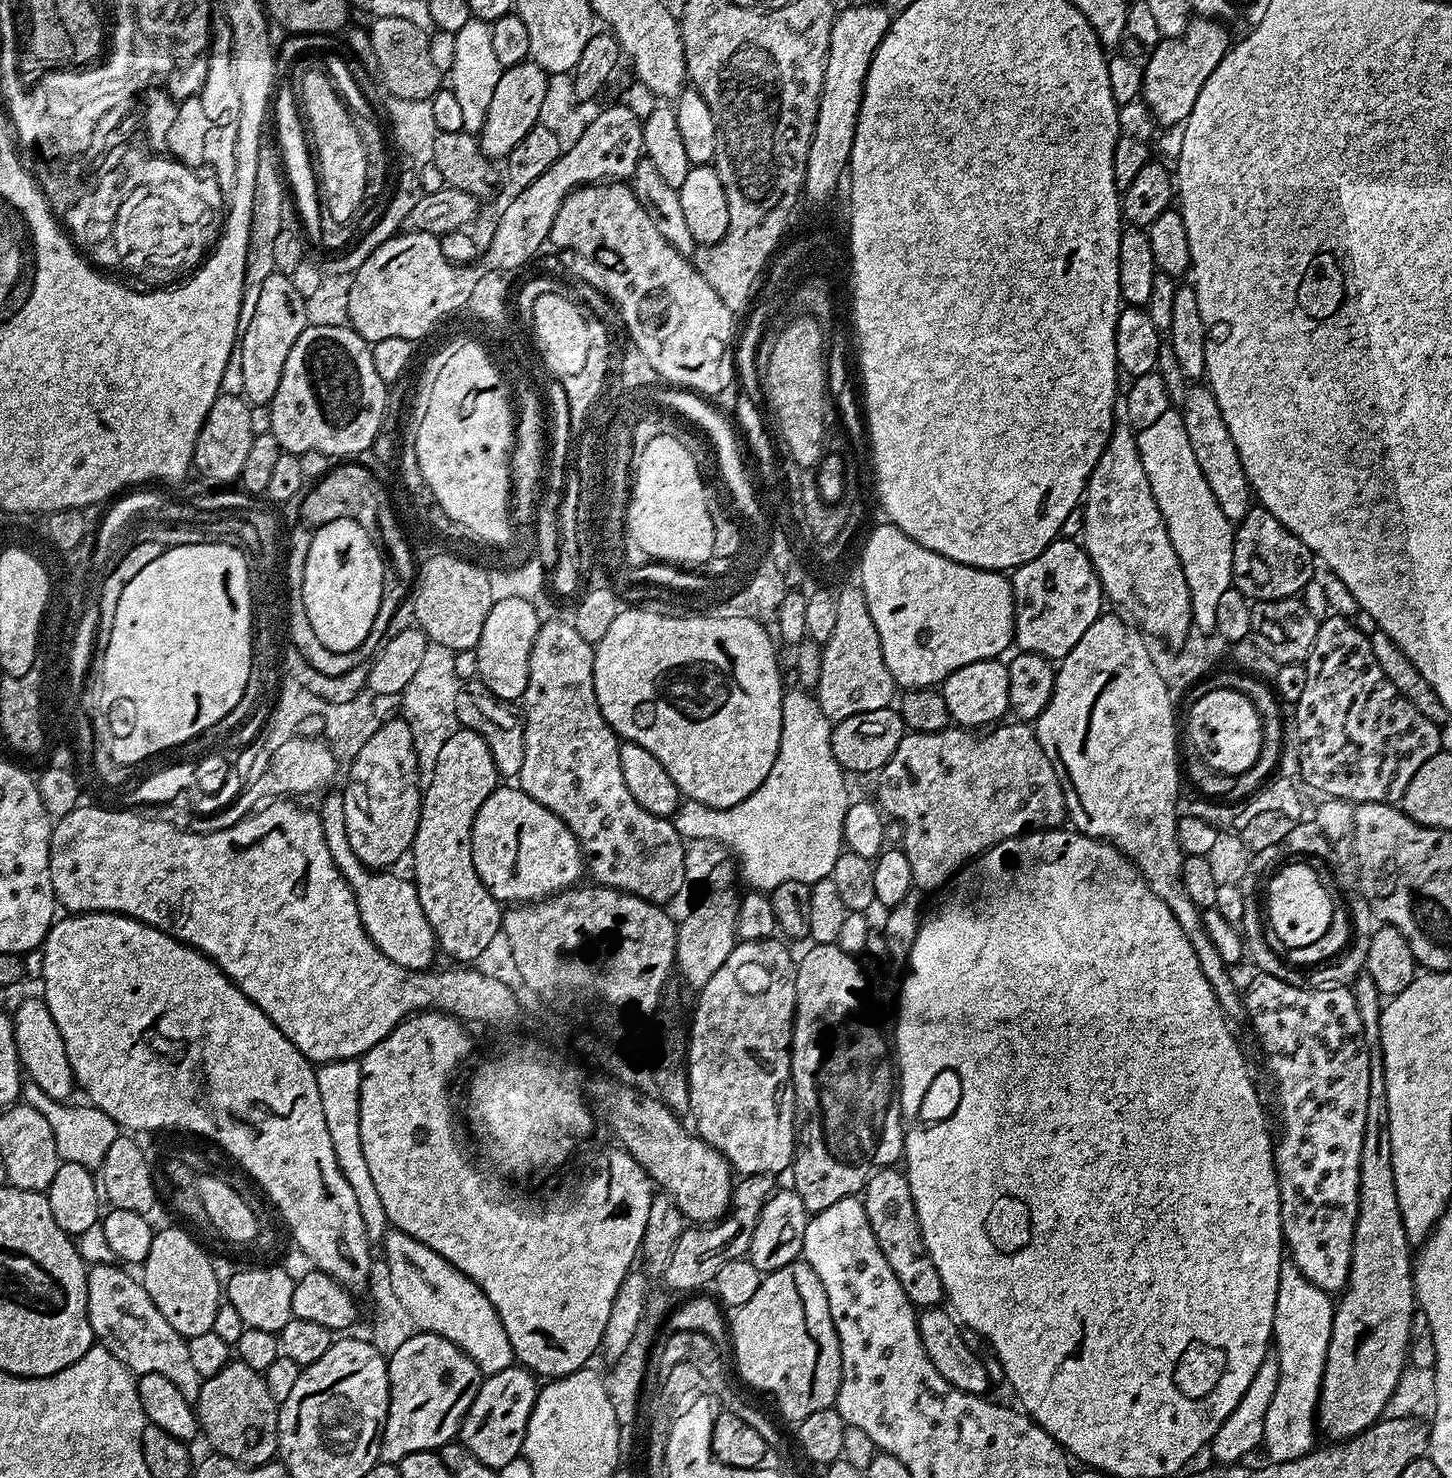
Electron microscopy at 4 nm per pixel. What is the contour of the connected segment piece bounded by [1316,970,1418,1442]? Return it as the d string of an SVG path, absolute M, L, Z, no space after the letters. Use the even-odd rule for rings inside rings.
M1367 970L1360 972L1350 985L1354 1002L1358 1006L1358 1018L1362 1022L1364 1044L1368 1047L1370 1062L1370 1098L1366 1098L1366 1130L1362 1130L1362 1158L1360 1159L1360 1193L1358 1194L1358 1218L1352 1239L1352 1261L1348 1285L1339 1293L1332 1313L1332 1333L1326 1354L1326 1366L1322 1374L1320 1403L1316 1410L1318 1428L1329 1436L1329 1441L1343 1442L1366 1431L1385 1415L1387 1403L1398 1386L1400 1375L1408 1360L1408 1339L1412 1313L1417 1311L1414 1291L1414 1252L1408 1243L1404 1229L1406 1217L1400 1212L1398 1194L1394 1190L1394 1158L1390 1154L1390 1102L1386 1098L1384 1055L1380 1041L1380 1010L1382 997L1374 978Z

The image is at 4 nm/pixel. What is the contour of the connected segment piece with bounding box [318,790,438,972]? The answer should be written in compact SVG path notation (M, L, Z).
M332 790L324 798L318 805L318 811L322 830L326 834L326 846L330 846L330 854L338 870L348 879L352 893L356 895L360 917L374 946L378 946L378 950L382 950L390 962L398 962L398 966L406 966L415 972L427 969L431 965L428 963L438 956L438 945L434 930L426 918L426 910L422 910L422 902L418 900L415 883L407 875L395 876L392 870L367 868L350 850L350 838L346 838L343 795Z

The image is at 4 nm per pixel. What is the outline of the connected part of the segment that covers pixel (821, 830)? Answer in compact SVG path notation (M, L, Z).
M800 686L789 687L782 698L782 738L778 746L778 758L774 758L774 766L770 766L770 774L766 774L766 782L762 782L762 786L758 786L758 790L754 790L754 794L750 794L750 798L738 802L738 806L730 806L729 808L707 808L702 802L685 799L680 807L676 809L674 817L676 829L678 829L685 841L688 842L702 840L705 842L715 842L717 845L725 844L736 855L734 860L738 865L738 872L742 877L743 883L745 880L748 883L747 887L752 890L759 890L768 894L771 893L772 889L782 886L782 882L806 882L807 884L814 885L820 879L831 877L834 870L834 862L838 862L842 851L844 842L842 822L846 818L846 810L850 803L848 784L844 781L846 772L834 758L834 750L832 749L833 727L833 721L828 720L826 714L822 714L822 706L816 701L816 697L811 691L805 690Z

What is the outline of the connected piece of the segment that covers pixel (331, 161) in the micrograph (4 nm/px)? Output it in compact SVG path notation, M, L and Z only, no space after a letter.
M327 71L308 72L300 80L298 100L302 105L306 124L314 132L314 156L320 159L318 176L322 181L322 204L326 213L342 225L349 223L348 219L360 208L360 203L366 200L366 154L362 146L362 138L358 138L356 122L352 113L340 98Z

